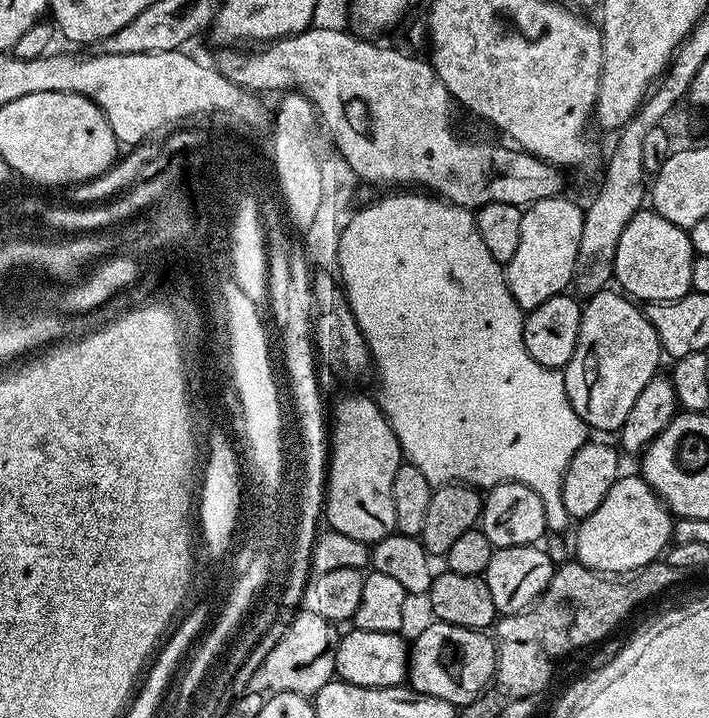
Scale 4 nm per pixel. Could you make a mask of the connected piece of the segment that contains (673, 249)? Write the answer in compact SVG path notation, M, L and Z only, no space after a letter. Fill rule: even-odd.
M641 210L627 222L618 241L613 266L615 283L620 283L619 287L636 302L680 300L692 291L690 266L693 255L685 229L674 226L674 222L666 222L662 214Z

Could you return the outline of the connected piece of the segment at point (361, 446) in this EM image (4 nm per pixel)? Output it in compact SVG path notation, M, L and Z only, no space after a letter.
M344 396L330 408L330 455L323 515L327 527L366 545L396 532L394 474L402 463L400 443L375 399Z

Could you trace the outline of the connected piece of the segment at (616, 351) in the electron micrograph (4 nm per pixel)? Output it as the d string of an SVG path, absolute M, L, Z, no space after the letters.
M610 291L595 292L587 297L580 314L578 346L562 371L570 406L574 406L578 418L583 420L589 429L596 431L597 428L600 432L615 433L622 426L622 422L626 422L626 414L630 414L630 409L634 407L638 393L646 387L646 382L650 382L650 378L654 378L661 371L662 349L654 326L650 326L644 316L643 307L619 291Z

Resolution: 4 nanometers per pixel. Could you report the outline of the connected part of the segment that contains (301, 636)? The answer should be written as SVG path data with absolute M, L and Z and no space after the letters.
M303 610L297 611L288 624L285 637L266 655L265 664L258 673L259 683L264 683L263 687L272 694L293 692L299 696L315 697L316 692L337 675L337 643L337 629L326 618L318 618L318 614Z

